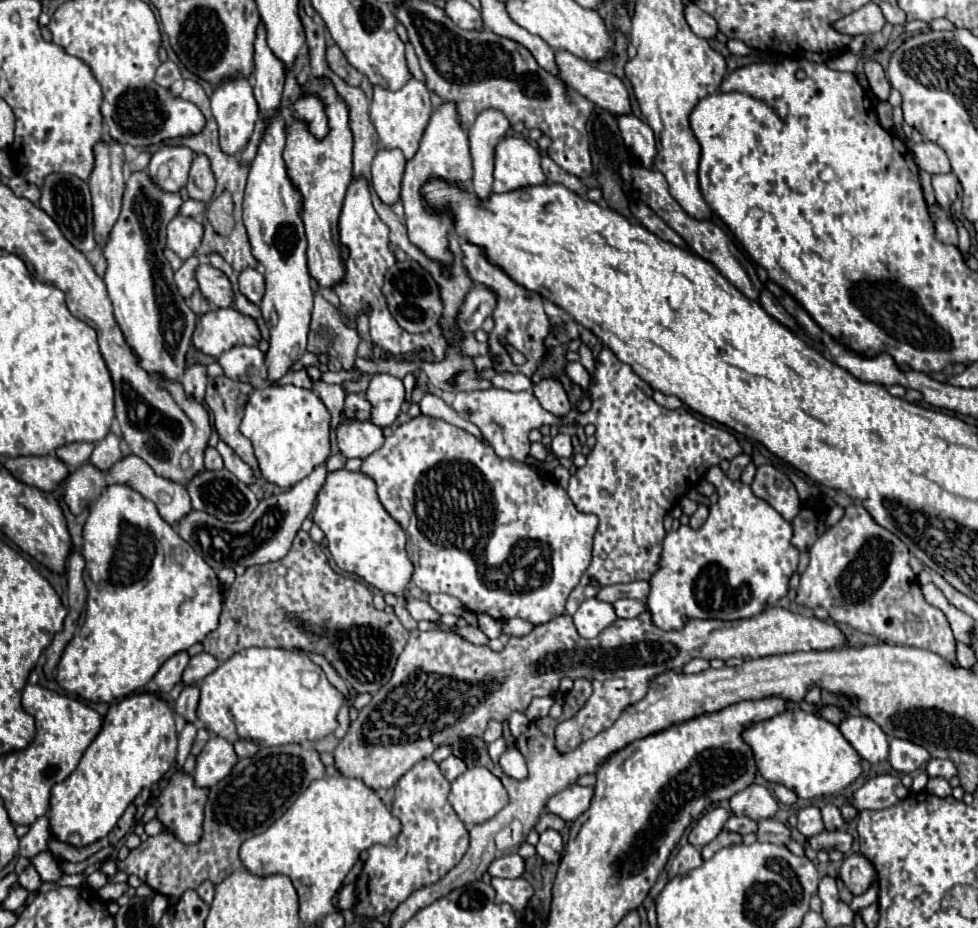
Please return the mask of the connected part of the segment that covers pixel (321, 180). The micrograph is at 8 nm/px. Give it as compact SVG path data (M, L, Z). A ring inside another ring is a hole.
M313 80L313 84L319 84L323 88L321 94L317 94L325 102L325 112L329 118L331 132L325 140L315 140L307 126L301 120L293 120L287 126L287 146L283 152L283 158L289 166L289 176L293 182L297 182L297 188L301 190L305 198L305 210L303 210L303 222L305 222L305 234L309 240L307 258L309 258L309 274L321 288L335 288L341 284L345 276L345 260L347 260L347 248L339 240L339 214L343 206L343 198L347 192L349 182L353 180L351 174L351 148L353 148L353 134L347 126L347 104L337 96L335 88L329 80Z

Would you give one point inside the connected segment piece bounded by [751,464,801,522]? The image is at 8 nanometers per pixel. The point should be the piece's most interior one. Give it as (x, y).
(774, 487)

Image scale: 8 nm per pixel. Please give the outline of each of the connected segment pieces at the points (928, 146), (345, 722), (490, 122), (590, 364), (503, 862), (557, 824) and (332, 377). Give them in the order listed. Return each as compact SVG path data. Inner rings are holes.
M925 140L921 144L915 144L911 150L913 150L917 166L921 170L925 170L929 174L947 174L947 172L951 172L949 158L937 144Z
M343 706L343 708L339 710L337 722L339 722L339 726L337 726L337 730L335 730L333 736L335 736L337 740L341 740L341 738L345 736L345 732L347 732L347 728L349 728L349 710L347 710L347 706Z
M483 110L469 126L469 150L473 158L473 192L485 202L493 194L493 154L497 142L509 132L511 124L499 110Z
M582 343L578 353L580 355L581 364L586 368L589 374L593 374L595 371L595 358L592 351Z
M507 854L491 862L489 874L499 878L519 878L525 870L525 860L519 854Z
M545 812L545 814L541 814L541 818L539 818L539 822L537 822L535 830L541 834L541 832L545 832L547 828L553 828L553 830L563 830L563 828L565 828L565 822L563 822L557 814Z
M353 370L353 372L323 372L321 374L321 380L323 382L327 382L327 384L343 384L343 382L347 382L347 380L357 380L361 374L357 372L357 370Z

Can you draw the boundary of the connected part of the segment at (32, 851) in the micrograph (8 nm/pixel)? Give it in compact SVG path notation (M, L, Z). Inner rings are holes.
M41 816L35 824L31 824L29 832L21 838L19 854L21 856L27 856L27 858L33 858L41 850L47 850L49 836L51 836L51 832L49 832L49 818L47 816Z

